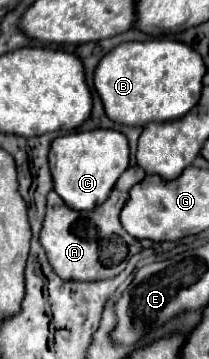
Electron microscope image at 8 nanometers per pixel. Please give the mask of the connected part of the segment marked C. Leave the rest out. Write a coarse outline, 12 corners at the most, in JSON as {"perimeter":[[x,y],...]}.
{"perimeter":[[116,130],[60,136],[54,190],[74,210],[102,204],[128,168]]}

